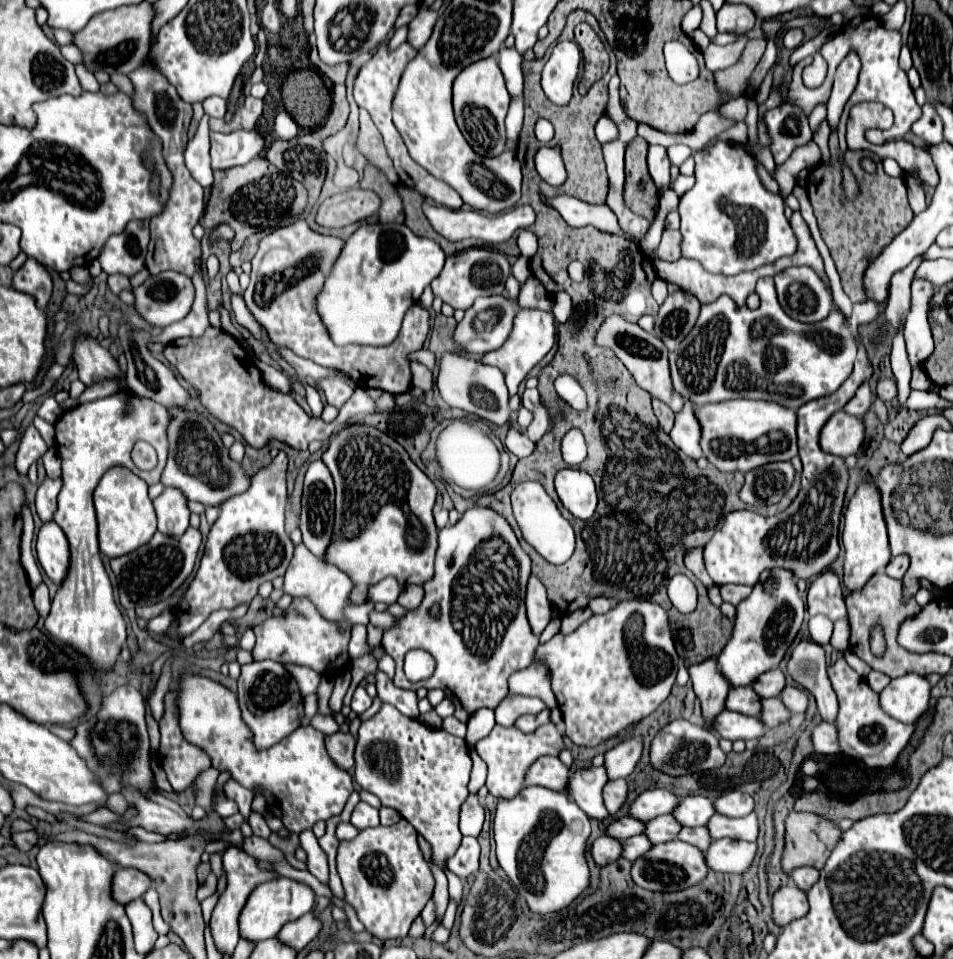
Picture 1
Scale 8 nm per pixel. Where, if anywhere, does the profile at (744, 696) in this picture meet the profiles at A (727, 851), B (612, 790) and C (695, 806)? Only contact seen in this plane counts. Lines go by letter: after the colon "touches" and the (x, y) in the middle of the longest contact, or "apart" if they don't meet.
A: apart
B: apart
C: apart

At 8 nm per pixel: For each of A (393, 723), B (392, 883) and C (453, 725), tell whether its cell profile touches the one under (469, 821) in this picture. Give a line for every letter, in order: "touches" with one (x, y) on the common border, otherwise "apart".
A: touches (459, 818)
B: apart
C: apart

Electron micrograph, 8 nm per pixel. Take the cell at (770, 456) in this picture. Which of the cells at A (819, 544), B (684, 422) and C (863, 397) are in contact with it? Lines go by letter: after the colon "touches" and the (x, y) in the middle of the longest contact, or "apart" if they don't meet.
A: touches (796, 432)
B: touches (700, 430)
C: apart

